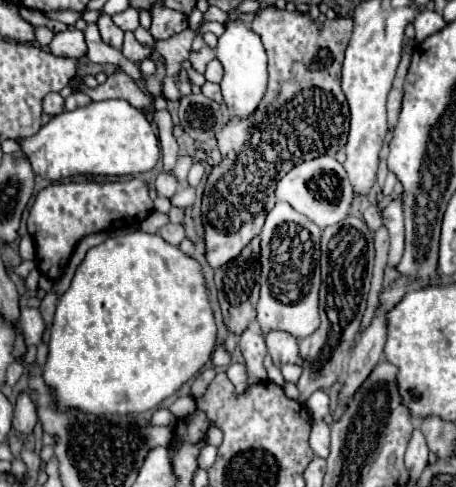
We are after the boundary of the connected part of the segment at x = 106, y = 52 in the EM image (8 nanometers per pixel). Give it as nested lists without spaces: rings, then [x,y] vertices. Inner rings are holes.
[[[89,23],[85,29],[85,43],[87,43],[87,55],[91,59],[91,63],[113,63],[117,65],[121,71],[125,71],[129,77],[133,77],[133,61],[129,61],[127,57],[123,57],[121,51],[109,47],[107,43],[103,43],[97,25]]]

